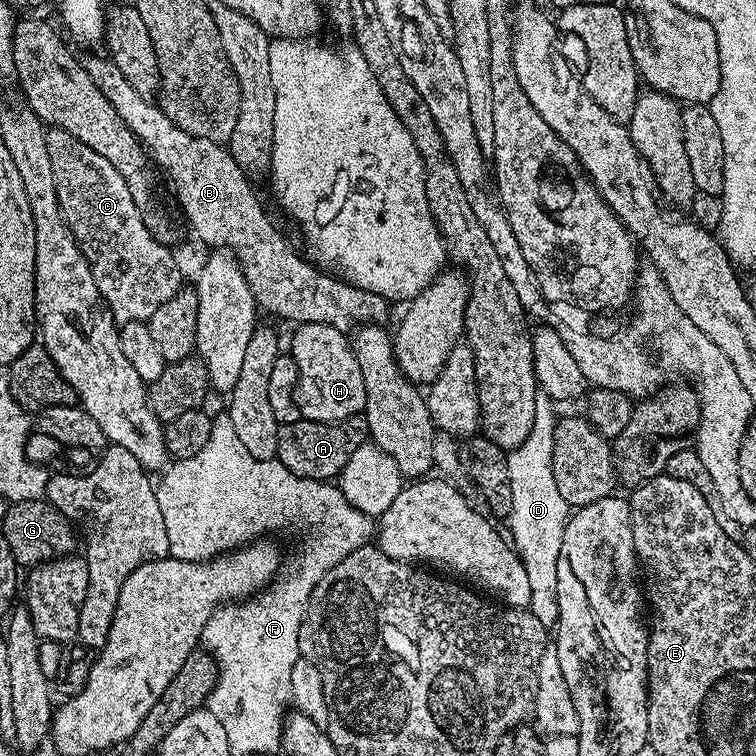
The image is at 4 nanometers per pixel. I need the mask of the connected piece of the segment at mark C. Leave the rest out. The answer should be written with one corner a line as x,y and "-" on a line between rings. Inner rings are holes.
49,127
46,131
46,146
50,150
50,166
54,170
54,178
60,195
60,209
64,211
64,220
80,243
82,254
94,274
94,282
100,291
100,298
112,311
117,325
129,324
135,320
147,322
162,306
162,302
170,302
174,294
182,287
180,281
180,264
172,257
173,249
156,239
153,229
144,225
144,216
140,213
141,205
132,197
122,174
114,170
102,154
97,154
86,146
86,142
78,142
74,134
66,134
66,130

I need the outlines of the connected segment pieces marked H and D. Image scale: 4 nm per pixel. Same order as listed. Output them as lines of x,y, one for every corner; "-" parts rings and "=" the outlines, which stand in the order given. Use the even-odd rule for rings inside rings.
301,324
295,331
290,355
298,366
296,401
301,417
323,424
339,424
341,420
361,415
366,402
366,382
362,382
362,370
358,358
354,358
351,339
329,324
=
540,394
536,397
534,424
526,441
507,453
507,473
510,475
512,511
509,512
510,540
517,555
526,566
529,575
530,604
532,612
544,628
553,629
557,623
557,562
561,553
562,536
568,524
570,507
559,493
554,472
552,456
554,434
558,413
552,408
551,399

